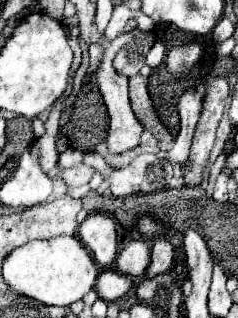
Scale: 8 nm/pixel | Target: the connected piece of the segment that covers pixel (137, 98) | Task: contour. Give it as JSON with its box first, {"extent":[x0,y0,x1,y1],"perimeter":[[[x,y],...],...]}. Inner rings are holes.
{"extent":[129,66,173,142],"perimeter":[[[143,66],[139,70],[139,74],[129,78],[129,98],[131,98],[131,108],[135,112],[135,116],[139,118],[139,122],[143,124],[143,128],[147,128],[157,140],[161,142],[171,142],[173,136],[169,134],[169,130],[161,124],[161,120],[155,114],[155,108],[151,104],[149,92],[147,92],[147,82],[151,76],[151,68]]]}

